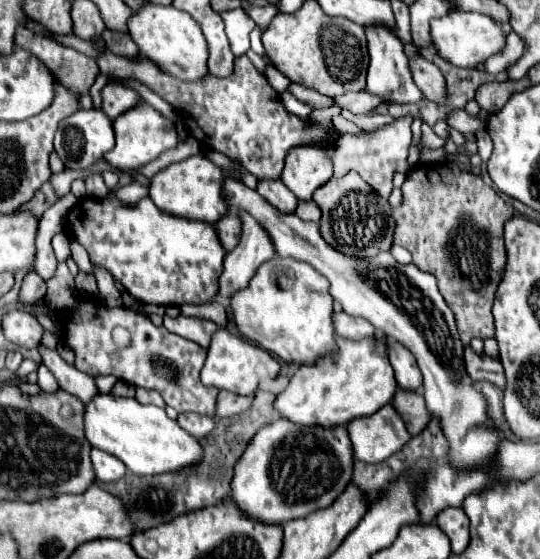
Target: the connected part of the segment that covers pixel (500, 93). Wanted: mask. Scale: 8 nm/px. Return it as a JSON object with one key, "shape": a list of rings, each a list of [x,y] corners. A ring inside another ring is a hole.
{"shape":[[[503,81],[503,83],[487,83],[477,89],[477,103],[487,113],[499,111],[513,93],[523,91],[519,81]]]}

